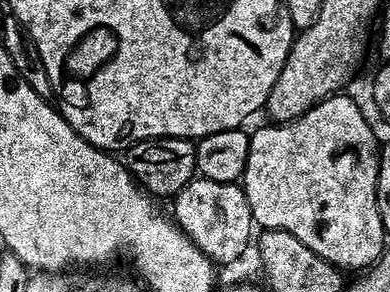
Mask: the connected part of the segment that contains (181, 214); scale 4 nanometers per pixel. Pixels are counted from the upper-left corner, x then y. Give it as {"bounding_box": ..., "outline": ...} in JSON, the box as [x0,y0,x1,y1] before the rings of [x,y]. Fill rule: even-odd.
{"bounding_box":[172,175,252,266],"outline":[[[198,175],[174,194],[172,204],[172,217],[178,228],[188,235],[188,239],[192,239],[192,243],[196,243],[196,247],[200,247],[200,251],[204,251],[206,257],[219,266],[230,265],[233,261],[240,260],[245,255],[246,248],[249,245],[251,248],[252,218],[241,184],[233,181],[216,183]]]}

